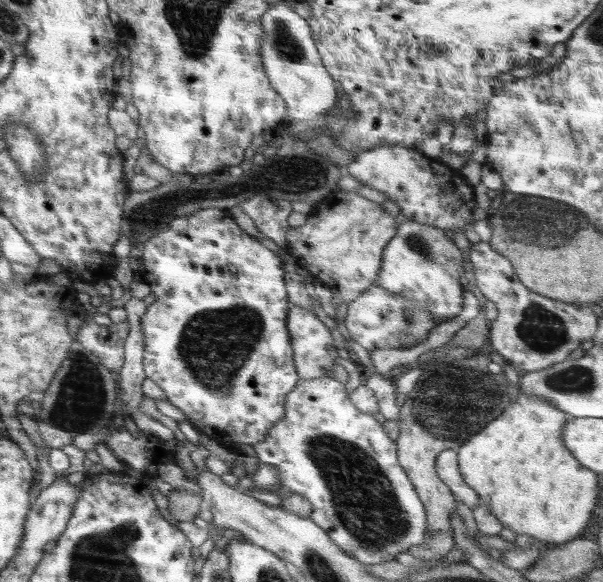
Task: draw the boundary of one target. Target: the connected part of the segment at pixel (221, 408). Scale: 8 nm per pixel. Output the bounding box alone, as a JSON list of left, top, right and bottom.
[141,208,298,451]

